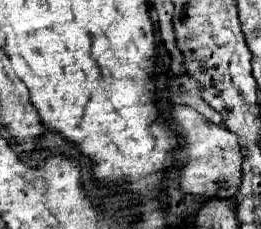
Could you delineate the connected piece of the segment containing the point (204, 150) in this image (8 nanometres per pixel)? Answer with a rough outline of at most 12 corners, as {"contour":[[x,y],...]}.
{"contour":[[174,106],[184,134],[180,188],[234,198],[242,152],[234,132]]}

